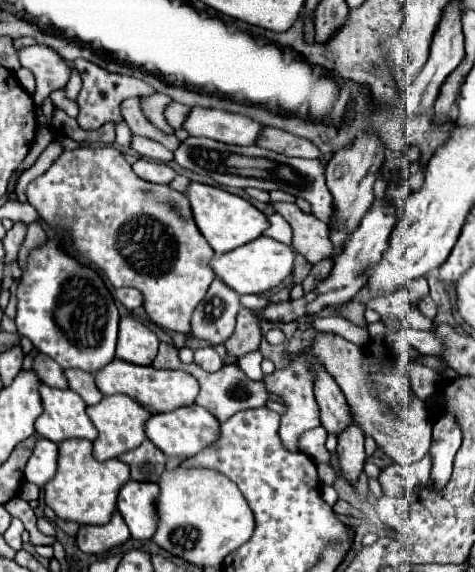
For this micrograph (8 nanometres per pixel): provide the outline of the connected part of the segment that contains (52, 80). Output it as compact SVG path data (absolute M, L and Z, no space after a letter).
M35 44L19 50L21 66L31 70L37 80L37 92L33 94L35 106L41 108L51 92L65 88L71 76L71 64L61 58L55 50Z

